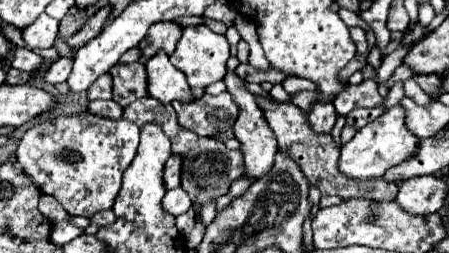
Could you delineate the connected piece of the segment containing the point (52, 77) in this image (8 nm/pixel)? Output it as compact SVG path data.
M60 57L56 63L52 63L52 67L44 75L44 79L52 85L64 83L72 71L72 65L74 65L74 57Z

